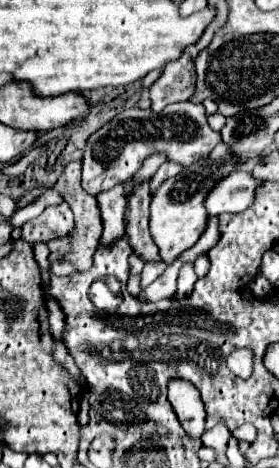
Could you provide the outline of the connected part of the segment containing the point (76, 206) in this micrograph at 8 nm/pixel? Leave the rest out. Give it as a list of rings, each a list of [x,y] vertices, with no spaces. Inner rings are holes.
[[[71,161],[65,167],[65,171],[61,173],[61,177],[57,179],[57,183],[53,185],[53,189],[57,189],[61,193],[61,197],[67,201],[67,205],[71,207],[71,211],[75,215],[75,233],[49,243],[49,251],[51,251],[49,261],[51,263],[61,261],[61,257],[65,259],[65,255],[67,255],[67,261],[73,263],[79,271],[87,271],[93,265],[91,261],[93,261],[93,255],[97,251],[99,239],[101,239],[101,233],[103,233],[103,219],[101,219],[101,213],[99,213],[96,197],[85,193],[83,187],[81,187],[81,161]]]

